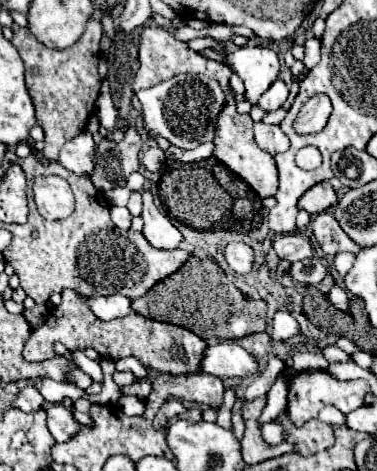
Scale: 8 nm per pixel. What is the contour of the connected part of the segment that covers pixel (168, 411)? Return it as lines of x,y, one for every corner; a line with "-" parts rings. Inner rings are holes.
173,398
167,400
167,402
159,408
159,412
157,412
157,430
163,430
165,424
167,424
167,420
179,416
181,412
185,412
185,406
183,406
179,400
173,400

